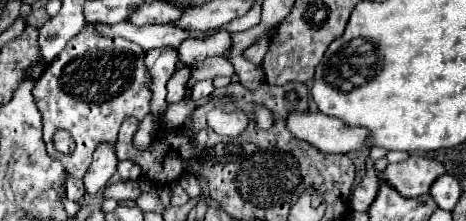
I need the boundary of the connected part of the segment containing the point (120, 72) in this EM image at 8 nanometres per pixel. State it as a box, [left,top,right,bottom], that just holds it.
[32,24,150,178]

